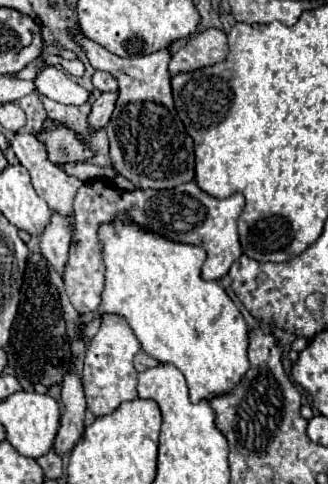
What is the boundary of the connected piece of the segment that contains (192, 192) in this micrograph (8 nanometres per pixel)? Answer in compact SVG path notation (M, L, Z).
M92 179L86 181L74 199L74 217L76 227L70 241L68 261L64 265L64 289L70 303L76 311L96 311L100 305L100 295L104 289L104 261L102 261L102 243L98 239L98 227L114 219L134 221L148 233L160 235L176 243L188 243L202 247L208 257L202 267L202 279L218 281L222 279L230 265L242 255L238 241L238 217L244 209L244 197L234 193L228 199L216 199L204 193L196 181L182 183L174 189L136 189L122 191L114 185L112 179Z

